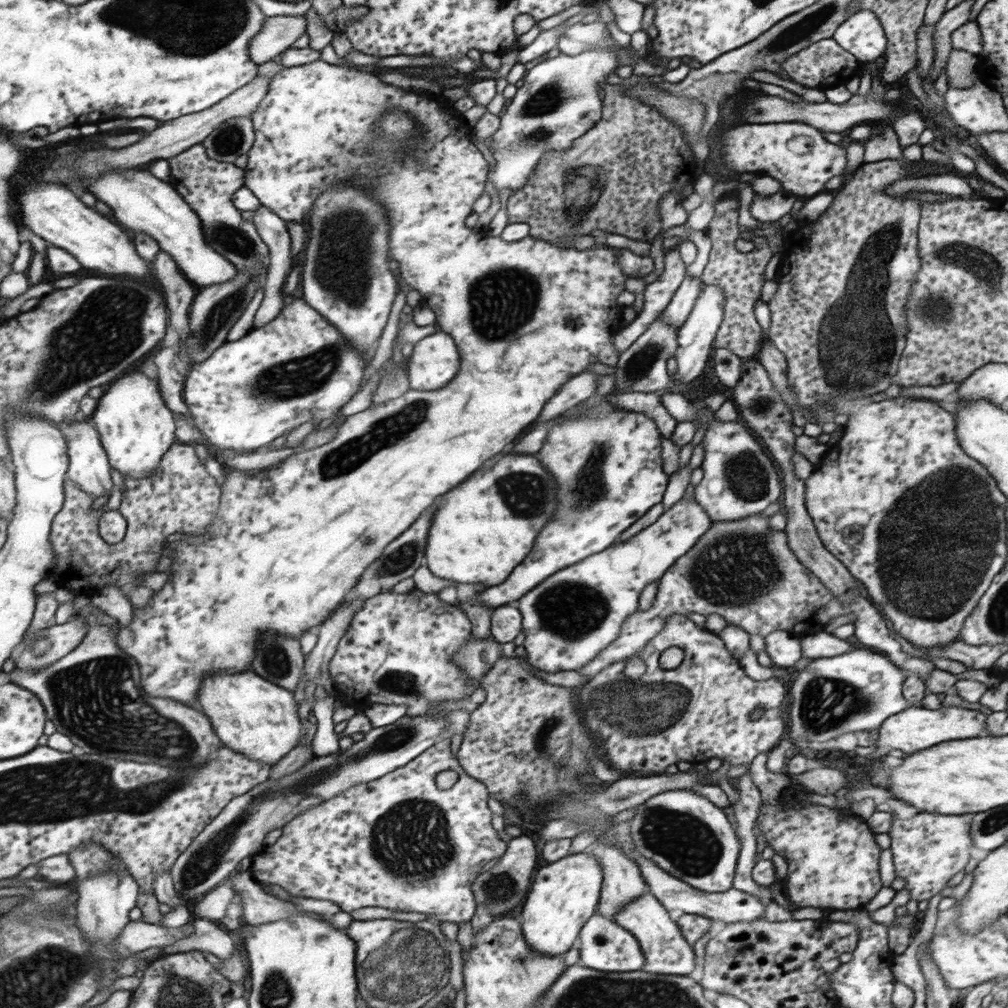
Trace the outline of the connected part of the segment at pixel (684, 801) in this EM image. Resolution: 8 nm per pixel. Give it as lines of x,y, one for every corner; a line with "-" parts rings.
688,789
665,790
637,805
629,823
633,845
644,858
671,876
705,893
731,889
739,840
727,816
707,798

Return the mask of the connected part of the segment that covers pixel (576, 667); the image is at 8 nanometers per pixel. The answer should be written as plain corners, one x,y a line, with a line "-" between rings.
694,496
683,497
669,510
663,511
653,524
637,532
637,535
627,538
625,542
615,542
600,553
592,554
567,569
561,569
552,577
545,578
540,583
541,586
535,586
535,590
518,598
517,610
522,617
521,632
525,635
522,645
527,663
539,671
559,673
579,671
589,661
599,657
601,651
607,649
618,637
627,618
632,617
638,606
641,606
645,590
649,590
653,582
659,583
667,570
708,532
711,524
708,513
696,502

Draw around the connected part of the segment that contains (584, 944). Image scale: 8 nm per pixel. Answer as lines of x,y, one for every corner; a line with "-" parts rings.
595,912
579,932
578,962
583,967
601,972
641,971
644,966
644,953
634,935
615,921

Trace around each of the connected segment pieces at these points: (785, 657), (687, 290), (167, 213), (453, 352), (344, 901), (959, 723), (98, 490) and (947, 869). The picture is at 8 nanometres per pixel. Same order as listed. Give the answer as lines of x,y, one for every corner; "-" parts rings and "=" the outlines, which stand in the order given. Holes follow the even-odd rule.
775,630
765,637
763,650
772,664
787,670
793,669
795,662
801,658
798,636
791,636
783,630
=
686,275
676,288
669,304
660,312
669,326
677,326
677,329
685,322
695,299
699,294
700,278
691,278
=
137,168
103,174
97,181
87,181
84,186
87,186
87,192
111,208
117,222
128,232
145,232
153,236
160,250
171,254
181,270
200,289
225,284
237,276
238,266
209,245
201,216
179,195
172,183
157,178
149,170
=
434,332
413,344
407,359
411,390
439,390
459,370
459,353
449,334
=
441,739
432,744
413,760
403,766
376,778
369,780
365,784
353,784
353,788
343,790
339,796
333,796
331,800
325,800
311,808
301,812
297,818
289,821
282,828
282,834
278,840
271,846
267,845
261,853
255,855
247,864
254,878
259,883
277,884
285,891
289,892
299,903
304,903
307,899
315,898
317,900
330,900
345,912
353,912
363,906
377,906
377,908
387,908
387,910
397,912
419,912
427,914
429,918
439,922
455,922
457,924
470,922
475,916
475,902
473,902
473,892
471,892
471,882
479,874
479,870
487,862
495,861
504,854
505,842
499,838
497,832
489,824
489,810
487,810
487,790
485,785
471,778
460,766
456,760
455,754
452,754
449,746
449,739
-
443,770
453,770
457,773
456,782
446,791
440,791
435,787
435,774
=
942,704
940,706
935,711
906,709
889,717
878,729
875,751
870,754
872,760
875,761
877,758
885,756
889,750
901,750
901,752
909,755
928,749
929,746
939,745
941,742
989,734
988,726
985,724
987,717
981,712
971,712
971,710
=
80,419
71,422
69,429
75,431
68,443
70,467
67,477
77,482
81,490
93,498
113,494
112,464
101,442
100,432
94,425
=
915,812
906,819
895,818
893,815
891,827
886,832
891,838
889,850
893,855
895,876
905,880
903,890
907,890
909,900
917,903
920,900
928,901
947,884
953,874
963,870
969,858
971,830
970,815

